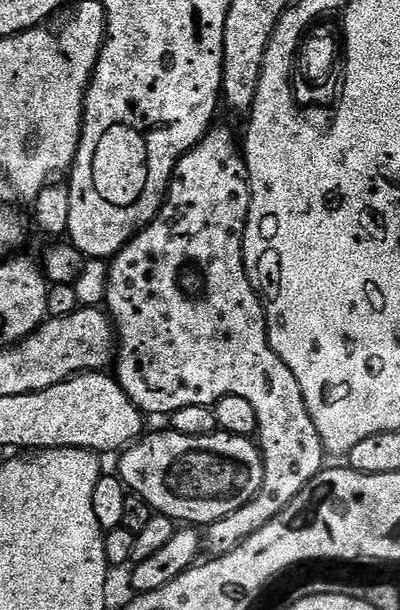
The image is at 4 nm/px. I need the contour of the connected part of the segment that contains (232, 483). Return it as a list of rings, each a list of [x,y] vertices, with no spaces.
[[[170,430],[155,432],[136,440],[119,458],[117,475],[124,485],[141,497],[152,513],[187,526],[210,526],[225,514],[241,510],[261,490],[263,481],[263,453],[258,443],[228,432],[201,438]]]

